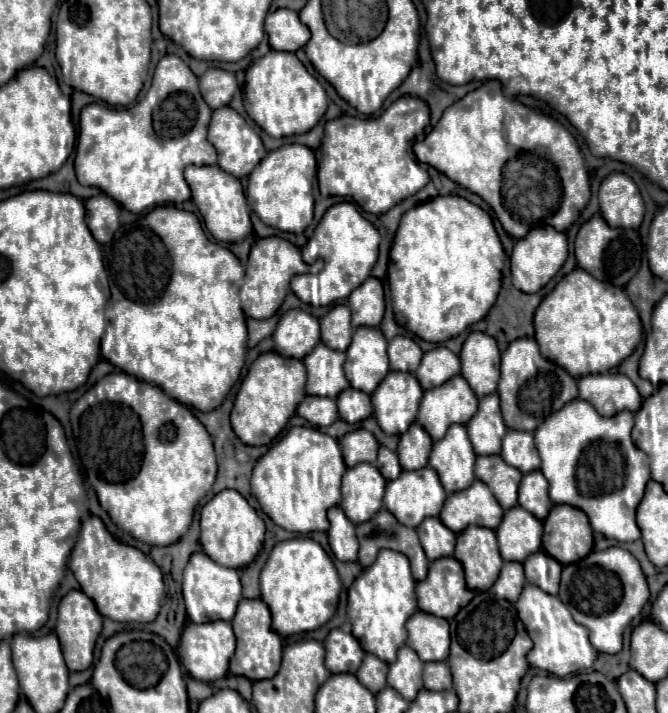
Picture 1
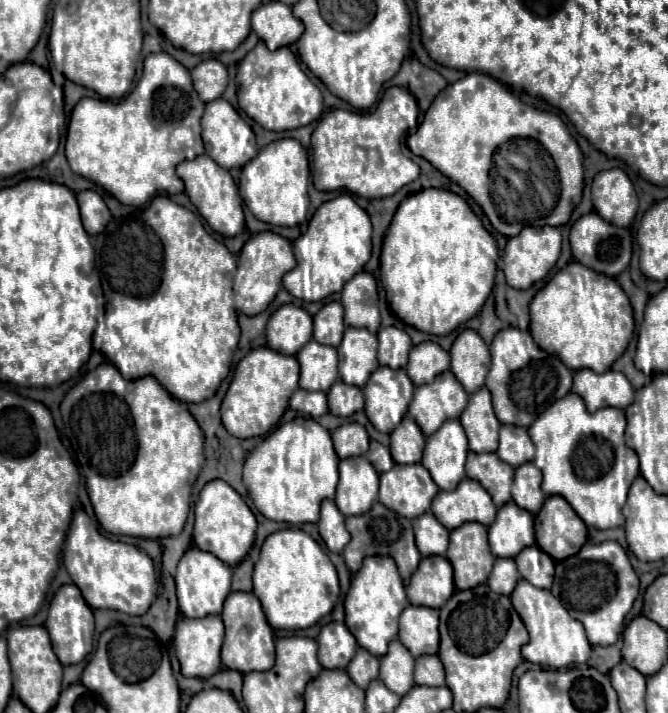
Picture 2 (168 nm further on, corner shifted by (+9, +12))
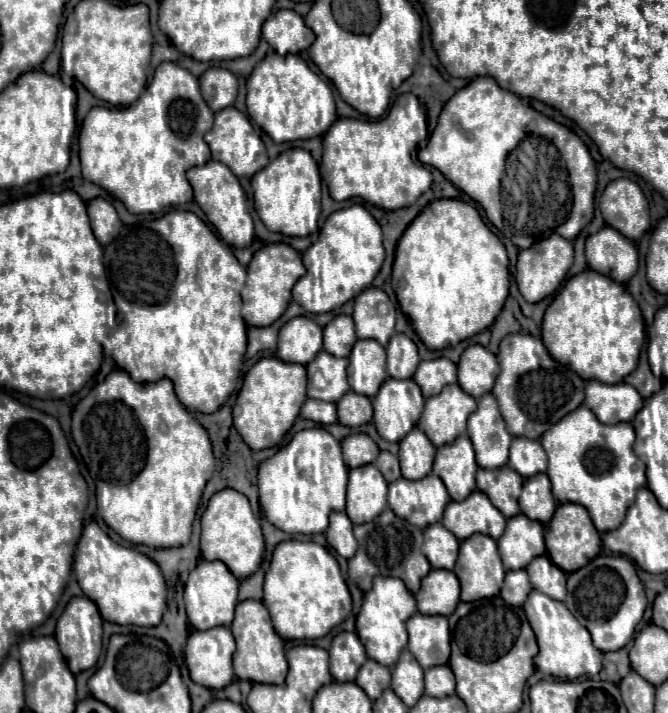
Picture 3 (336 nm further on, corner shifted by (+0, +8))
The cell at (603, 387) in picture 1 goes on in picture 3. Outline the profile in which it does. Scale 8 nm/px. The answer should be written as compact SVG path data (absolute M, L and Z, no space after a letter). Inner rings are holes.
M598 380L586 382L586 400L596 418L604 424L632 422L636 412L642 408L642 396L630 384L602 384Z

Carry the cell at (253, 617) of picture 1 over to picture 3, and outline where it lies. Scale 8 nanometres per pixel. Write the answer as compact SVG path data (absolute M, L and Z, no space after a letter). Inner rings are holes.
M244 600L236 606L236 618L230 626L236 638L234 652L234 672L240 680L260 682L260 684L284 684L288 662L284 656L284 642L274 632L266 606L260 600Z

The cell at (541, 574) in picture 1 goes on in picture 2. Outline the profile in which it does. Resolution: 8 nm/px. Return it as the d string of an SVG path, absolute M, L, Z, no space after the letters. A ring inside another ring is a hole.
M531 546L531 548L523 548L523 552L519 552L519 556L515 556L515 564L519 568L519 574L529 580L533 586L537 588L551 588L551 582L553 582L553 568L547 566L551 564L549 562L543 562L543 558L547 558L543 554L541 548L537 546Z

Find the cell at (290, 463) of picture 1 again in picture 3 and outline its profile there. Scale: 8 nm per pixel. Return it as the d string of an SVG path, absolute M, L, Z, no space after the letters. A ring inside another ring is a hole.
M324 428L298 432L288 446L260 464L258 492L268 522L288 534L318 534L328 528L328 514L346 506L348 466L342 460L340 442Z

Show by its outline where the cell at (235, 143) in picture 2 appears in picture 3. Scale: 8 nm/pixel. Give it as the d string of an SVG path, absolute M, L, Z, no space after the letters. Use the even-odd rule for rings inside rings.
M228 106L228 108L216 112L214 126L204 136L204 140L208 142L208 146L212 150L212 160L226 164L238 178L242 178L242 176L252 178L256 172L260 172L260 168L266 168L266 164L268 164L266 148L262 144L260 136L254 132L252 122L242 112L238 112L234 106Z

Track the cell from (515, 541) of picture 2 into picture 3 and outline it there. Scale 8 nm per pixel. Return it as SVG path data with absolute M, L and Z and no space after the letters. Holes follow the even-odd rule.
M524 514L510 518L504 536L498 540L498 548L506 570L526 568L532 558L546 554L542 524L528 520Z

